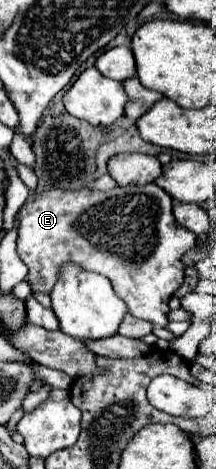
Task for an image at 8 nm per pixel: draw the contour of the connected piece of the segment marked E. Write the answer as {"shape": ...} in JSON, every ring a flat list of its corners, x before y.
{"shape":[[154,183,110,191,48,189,34,193,16,215,18,253,28,265,24,281,30,283,32,293,50,293,62,267,74,263,108,277,134,317,166,327,168,301,184,283,182,257,198,243,194,233,178,227,172,207,170,195]]}

